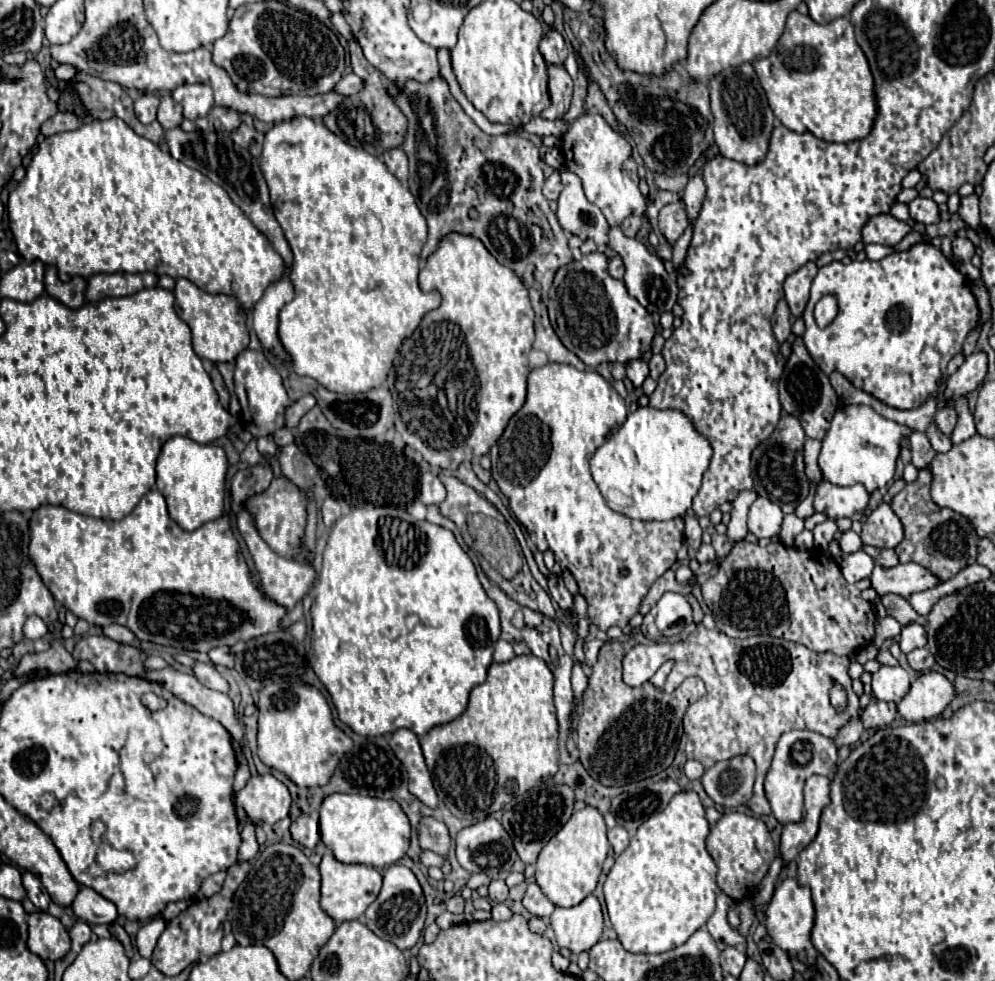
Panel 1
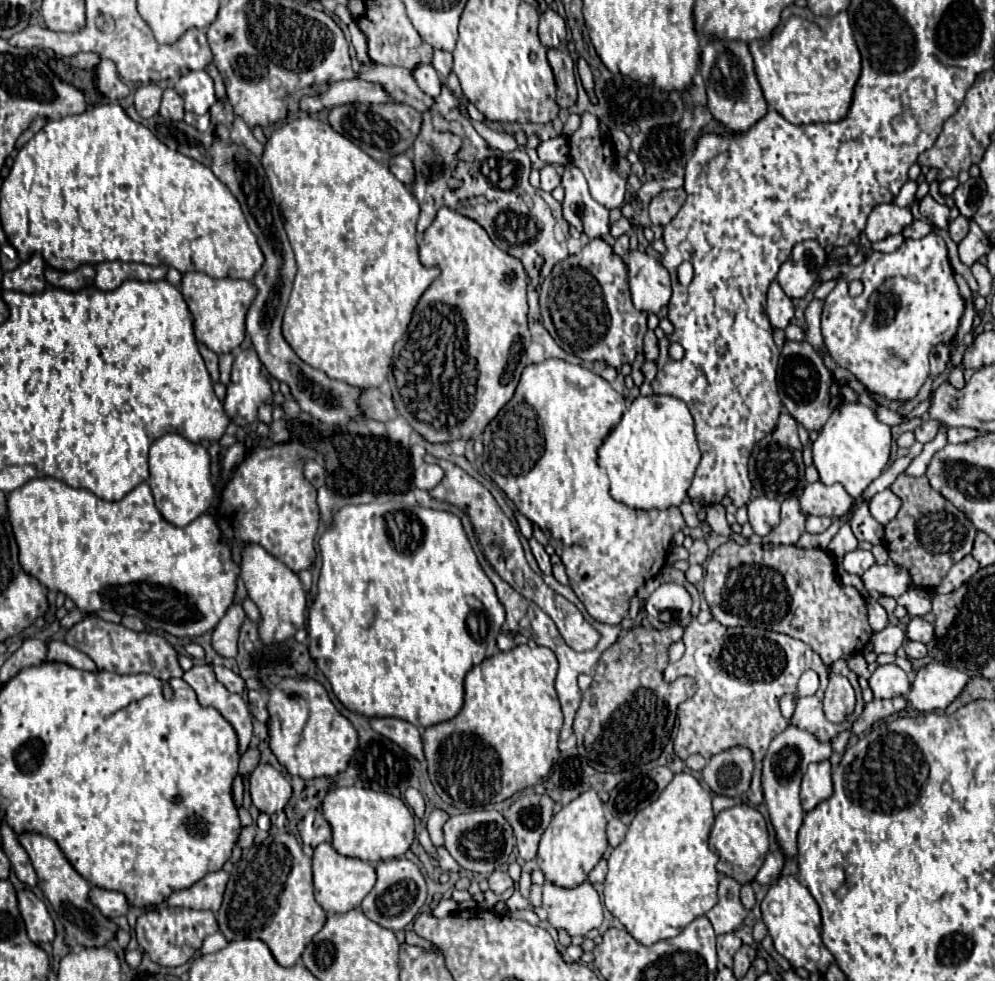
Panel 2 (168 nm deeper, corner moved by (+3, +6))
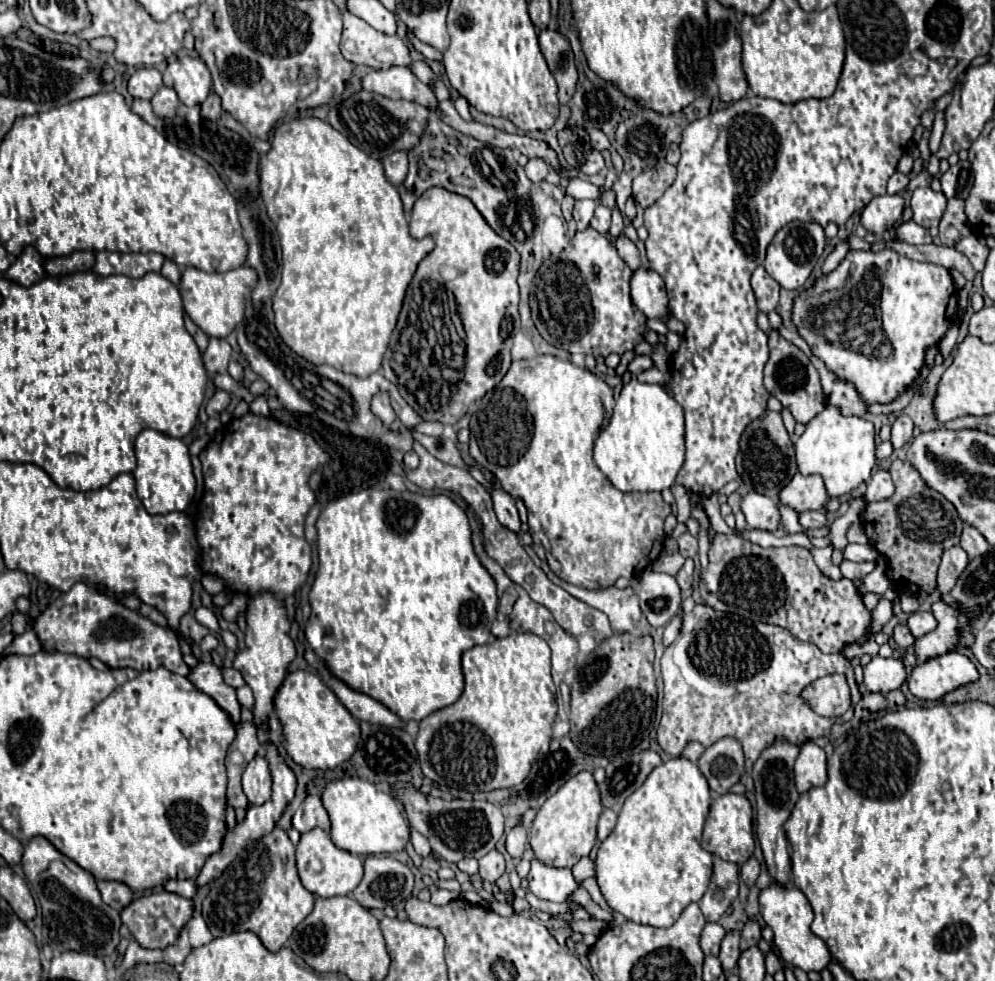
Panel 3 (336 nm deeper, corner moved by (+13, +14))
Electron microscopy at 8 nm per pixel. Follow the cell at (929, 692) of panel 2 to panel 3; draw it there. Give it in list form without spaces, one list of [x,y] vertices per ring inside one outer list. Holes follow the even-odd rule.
[[[947,652],[943,656],[919,662],[907,678],[907,684],[913,696],[921,700],[939,700],[947,692],[975,682],[977,678],[977,668],[967,656]]]

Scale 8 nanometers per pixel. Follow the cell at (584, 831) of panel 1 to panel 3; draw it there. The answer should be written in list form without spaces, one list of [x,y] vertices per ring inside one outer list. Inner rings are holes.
[[[579,772],[571,778],[559,792],[555,792],[539,808],[537,818],[529,830],[529,844],[535,852],[535,858],[551,868],[573,868],[583,856],[589,856],[597,840],[597,820],[603,812],[599,800],[599,788],[591,772]]]

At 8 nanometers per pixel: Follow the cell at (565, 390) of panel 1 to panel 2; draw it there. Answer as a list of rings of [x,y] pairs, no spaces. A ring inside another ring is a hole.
[[[551,358],[523,370],[513,398],[483,432],[485,474],[515,502],[523,516],[549,536],[549,544],[565,564],[569,586],[585,604],[587,612],[607,624],[619,624],[627,616],[631,596],[645,580],[661,572],[673,534],[685,528],[677,506],[665,510],[635,510],[611,498],[609,478],[597,464],[597,450],[605,436],[619,424],[623,412],[623,394],[615,392],[599,374],[587,370],[582,360],[581,364],[571,364]]]

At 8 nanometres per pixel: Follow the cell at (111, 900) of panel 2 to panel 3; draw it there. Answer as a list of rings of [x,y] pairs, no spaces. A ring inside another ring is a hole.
[[[99,880],[97,888],[99,888],[103,902],[115,910],[123,910],[131,902],[131,896],[133,896],[133,892],[121,882],[101,882]]]

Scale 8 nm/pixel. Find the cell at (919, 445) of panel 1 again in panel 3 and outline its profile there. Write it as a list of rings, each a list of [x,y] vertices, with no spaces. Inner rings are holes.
[[[901,414],[893,428],[891,428],[891,442],[893,442],[893,448],[901,448],[905,442],[909,442],[913,438],[913,420],[905,414]]]

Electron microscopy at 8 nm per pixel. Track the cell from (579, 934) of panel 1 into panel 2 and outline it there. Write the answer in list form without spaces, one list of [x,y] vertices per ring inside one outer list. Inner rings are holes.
[[[553,882],[543,884],[543,908],[549,914],[549,922],[557,928],[557,930],[567,930],[569,936],[583,936],[587,934],[591,928],[599,928],[603,922],[603,908],[599,902],[599,894],[595,892],[595,888],[589,882],[583,882],[575,888],[561,888]]]

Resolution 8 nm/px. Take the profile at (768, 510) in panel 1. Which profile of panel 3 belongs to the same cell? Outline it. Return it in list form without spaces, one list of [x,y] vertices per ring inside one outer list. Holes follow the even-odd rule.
[[[749,492],[741,500],[741,512],[747,518],[747,524],[757,530],[769,530],[775,532],[779,524],[779,510],[777,504],[759,492]]]

